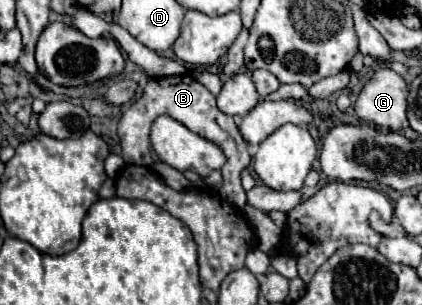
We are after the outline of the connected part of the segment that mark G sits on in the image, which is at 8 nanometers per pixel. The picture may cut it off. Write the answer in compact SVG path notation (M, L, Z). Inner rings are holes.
M382 67L364 83L354 103L356 117L380 131L400 131L406 119L406 95L406 81L390 67Z

